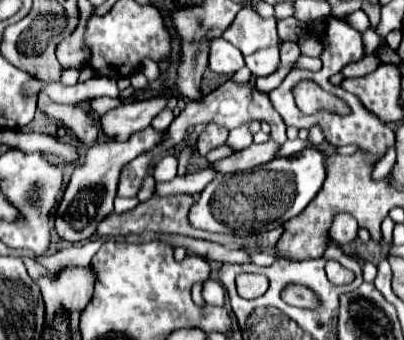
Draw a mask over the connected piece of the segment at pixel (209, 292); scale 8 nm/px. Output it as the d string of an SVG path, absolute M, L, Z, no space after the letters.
M205 281L205 287L203 287L203 299L209 303L209 305L223 305L225 303L225 287L221 281Z

